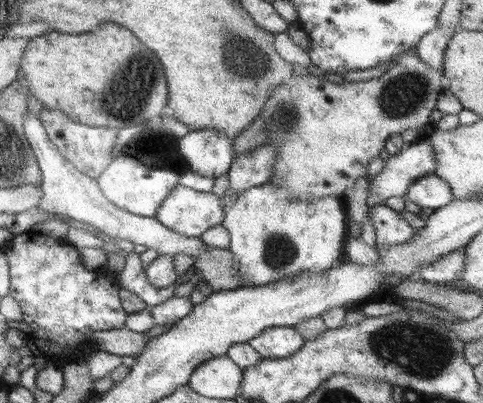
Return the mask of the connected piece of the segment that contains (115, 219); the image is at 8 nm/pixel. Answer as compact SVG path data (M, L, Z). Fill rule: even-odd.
M28 110L24 119L23 130L31 149L35 153L40 169L40 187L43 191L41 200L36 208L52 215L61 215L66 218L90 223L101 232L114 238L127 239L136 245L144 245L148 250L155 250L158 254L166 256L187 255L196 256L208 250L208 246L200 237L186 237L181 233L172 231L155 217L139 216L119 207L116 207L101 190L98 182L78 171L58 151L58 148L47 136L44 124L38 117Z

